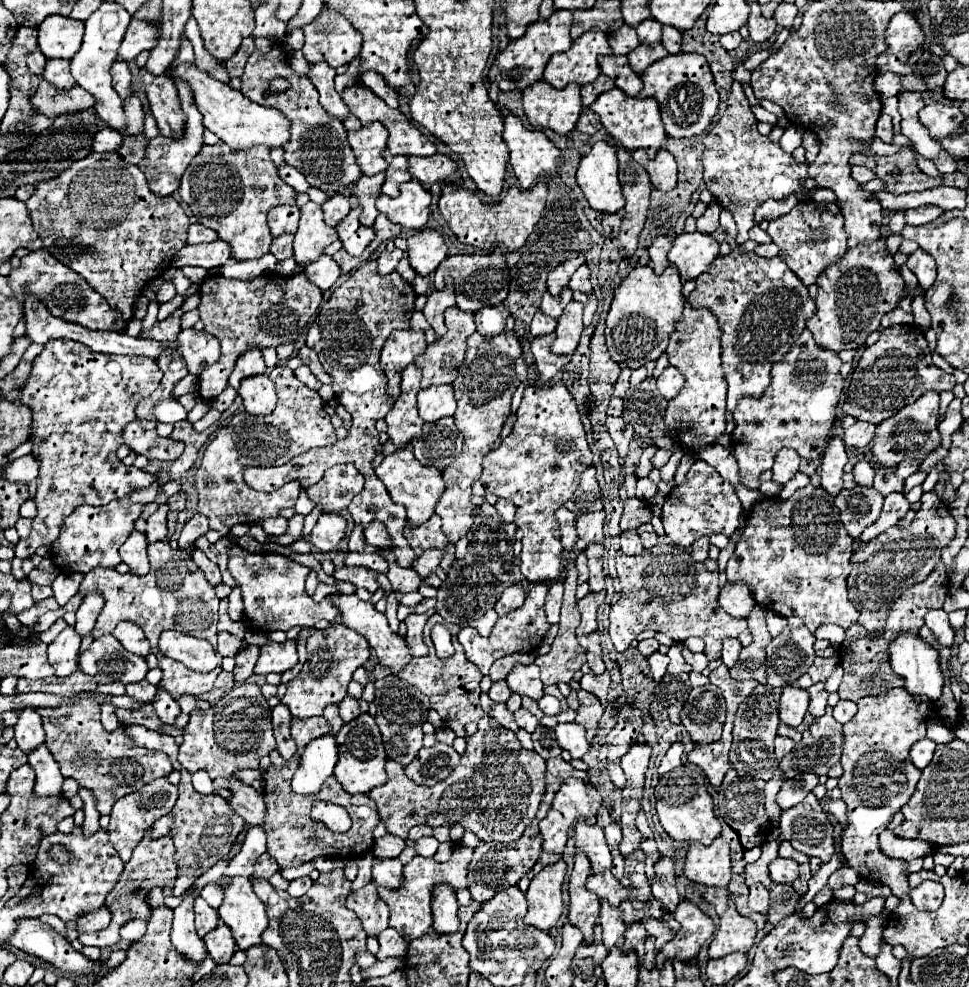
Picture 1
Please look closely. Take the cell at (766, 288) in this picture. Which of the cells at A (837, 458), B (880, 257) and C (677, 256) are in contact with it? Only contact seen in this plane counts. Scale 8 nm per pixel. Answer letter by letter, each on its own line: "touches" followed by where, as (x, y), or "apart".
A: apart
B: touches (813, 314)
C: touches (706, 269)

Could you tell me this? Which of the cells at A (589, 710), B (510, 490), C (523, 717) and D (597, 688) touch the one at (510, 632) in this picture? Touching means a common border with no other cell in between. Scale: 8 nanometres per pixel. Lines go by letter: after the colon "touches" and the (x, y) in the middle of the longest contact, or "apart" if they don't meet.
A: apart
B: touches (540, 583)
C: apart
D: apart

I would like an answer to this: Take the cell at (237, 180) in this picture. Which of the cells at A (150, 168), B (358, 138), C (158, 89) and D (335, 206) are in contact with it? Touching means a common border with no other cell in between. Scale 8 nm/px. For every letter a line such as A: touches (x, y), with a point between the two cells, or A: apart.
A: touches (188, 165)
B: apart
C: apart
D: apart

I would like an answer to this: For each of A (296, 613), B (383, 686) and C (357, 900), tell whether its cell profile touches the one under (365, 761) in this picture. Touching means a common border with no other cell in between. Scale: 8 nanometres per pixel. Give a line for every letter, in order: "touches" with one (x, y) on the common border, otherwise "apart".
A: apart
B: touches (381, 737)
C: apart

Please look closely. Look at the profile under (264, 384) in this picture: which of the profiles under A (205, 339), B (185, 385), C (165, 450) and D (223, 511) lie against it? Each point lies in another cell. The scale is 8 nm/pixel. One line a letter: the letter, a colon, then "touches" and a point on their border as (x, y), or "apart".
A: apart
B: apart
C: apart
D: touches (276, 399)

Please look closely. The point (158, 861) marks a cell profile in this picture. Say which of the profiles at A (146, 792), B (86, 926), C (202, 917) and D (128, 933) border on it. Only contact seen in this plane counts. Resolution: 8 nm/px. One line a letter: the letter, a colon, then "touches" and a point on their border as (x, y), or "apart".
A: touches (137, 844)
B: touches (103, 928)
C: apart
D: touches (127, 922)

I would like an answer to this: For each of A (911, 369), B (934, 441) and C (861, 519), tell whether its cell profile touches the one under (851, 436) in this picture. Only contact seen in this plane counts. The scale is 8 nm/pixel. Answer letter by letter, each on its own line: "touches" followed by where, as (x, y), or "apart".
A: touches (867, 421)
B: touches (873, 436)
C: apart

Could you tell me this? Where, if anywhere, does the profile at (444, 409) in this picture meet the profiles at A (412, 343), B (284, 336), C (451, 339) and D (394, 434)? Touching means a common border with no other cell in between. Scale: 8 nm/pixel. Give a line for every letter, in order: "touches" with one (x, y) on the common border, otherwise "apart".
A: apart
B: apart
C: touches (436, 385)
D: touches (417, 408)

